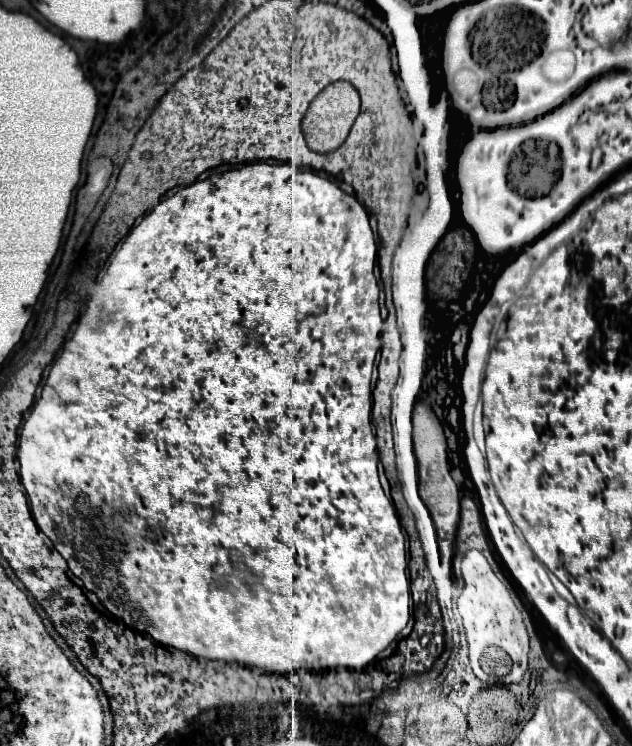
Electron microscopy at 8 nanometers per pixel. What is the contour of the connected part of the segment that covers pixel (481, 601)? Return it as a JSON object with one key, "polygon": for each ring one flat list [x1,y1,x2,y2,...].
{"polygon":[[468,550,464,560,462,560,462,578,464,578,464,596,458,598,458,612,464,622,464,632,468,640,468,658,474,674,488,684,512,684,520,682,526,668,528,668,528,632,522,620,520,610,516,608,514,600,510,595,511,591,515,593,508,581,508,570,506,570,506,580,492,572,488,560,484,558,482,552,478,550]]}

